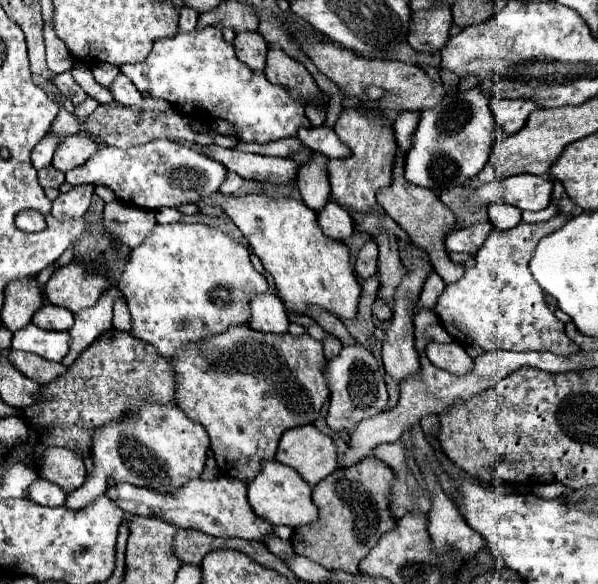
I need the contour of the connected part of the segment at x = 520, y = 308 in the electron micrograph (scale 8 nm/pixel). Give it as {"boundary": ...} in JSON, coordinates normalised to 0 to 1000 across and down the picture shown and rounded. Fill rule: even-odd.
{"boundary":[[[868,384],[848,397],[824,394],[794,435],[794,455],[778,462],[768,483],[744,490],[727,521],[727,534],[761,586],[798,589],[821,603],[918,599],[952,610],[968,599],[968,592],[948,579],[945,555],[935,551],[915,527],[911,503],[888,473],[885,445],[901,414],[901,401],[888,397],[891,387],[895,384]]]}

